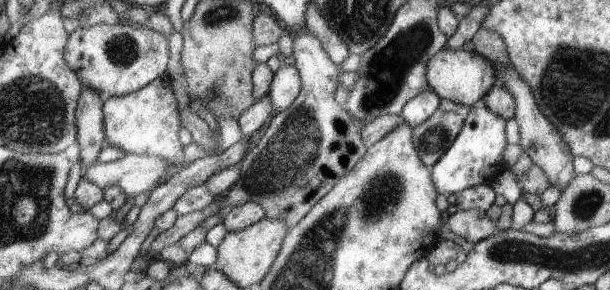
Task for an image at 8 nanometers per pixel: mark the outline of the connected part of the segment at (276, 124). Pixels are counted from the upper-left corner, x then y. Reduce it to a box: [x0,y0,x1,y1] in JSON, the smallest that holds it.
[148,27,367,260]

